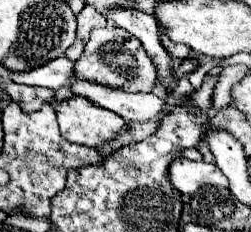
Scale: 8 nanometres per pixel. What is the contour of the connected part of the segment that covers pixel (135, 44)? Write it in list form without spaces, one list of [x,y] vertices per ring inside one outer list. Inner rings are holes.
[[[107,26],[91,32],[81,58],[75,62],[75,76],[99,80],[99,84],[111,84],[111,88],[123,88],[125,92],[151,92],[157,82],[157,68],[135,36],[117,26]]]

